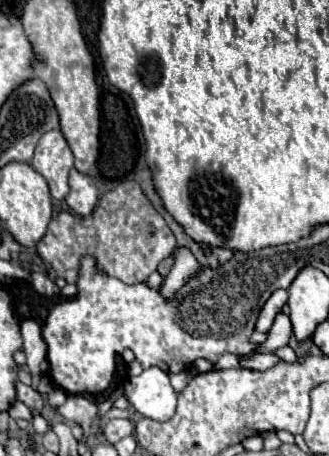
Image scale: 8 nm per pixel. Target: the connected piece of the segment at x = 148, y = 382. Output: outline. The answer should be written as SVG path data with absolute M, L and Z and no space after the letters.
M149 367L141 375L127 379L125 397L143 417L167 421L175 415L177 393L169 383L169 375L159 367Z

